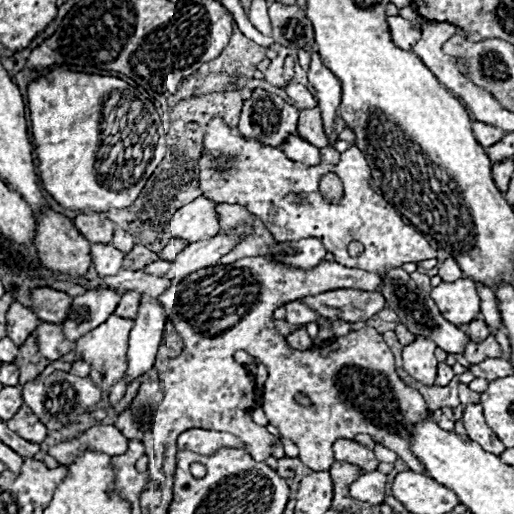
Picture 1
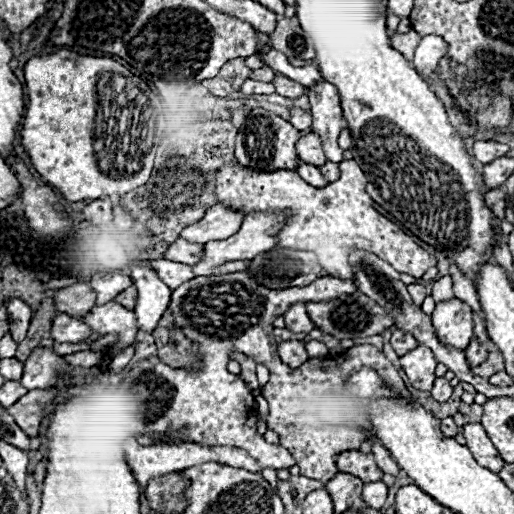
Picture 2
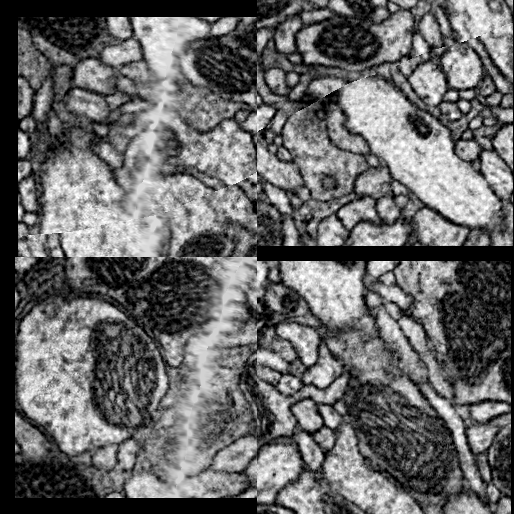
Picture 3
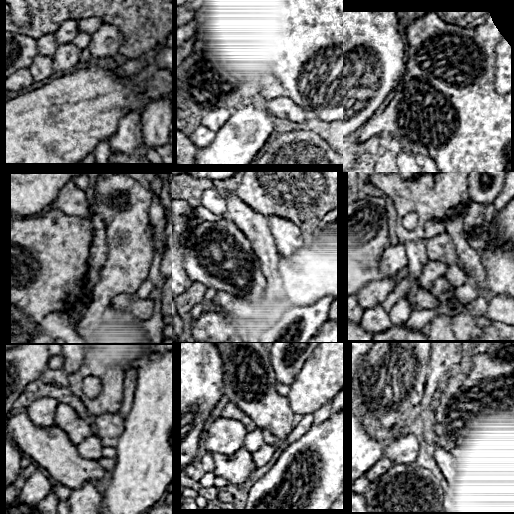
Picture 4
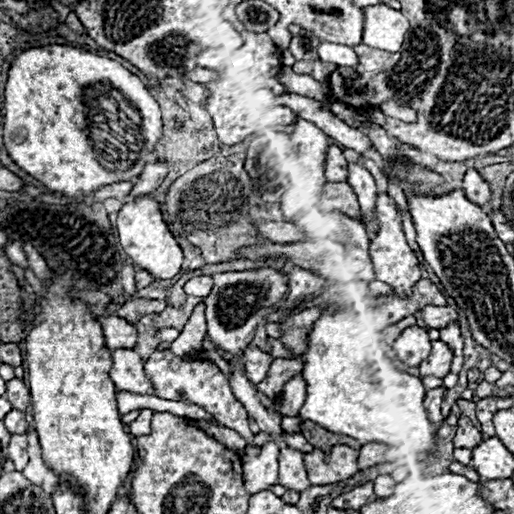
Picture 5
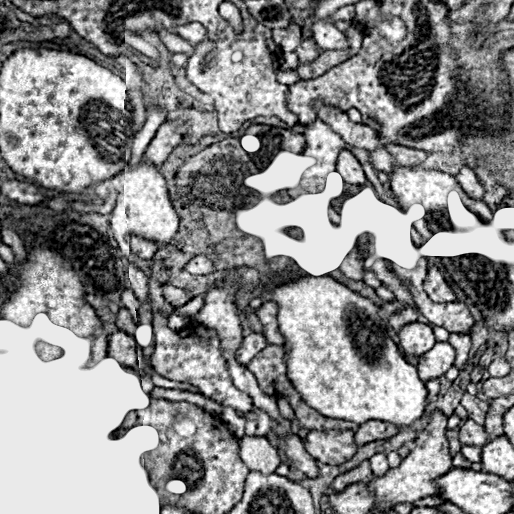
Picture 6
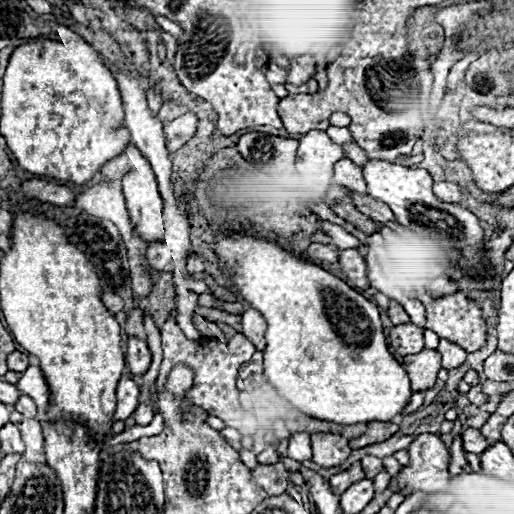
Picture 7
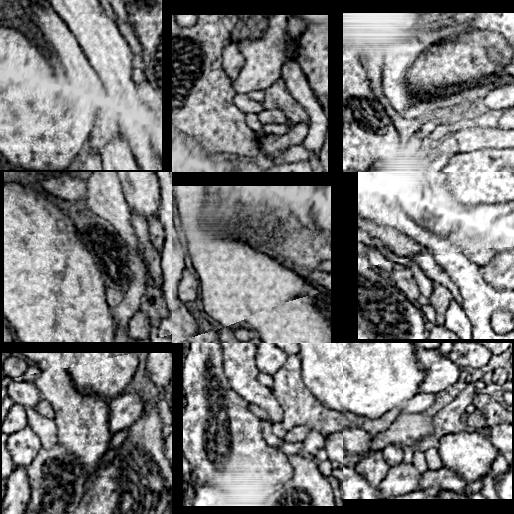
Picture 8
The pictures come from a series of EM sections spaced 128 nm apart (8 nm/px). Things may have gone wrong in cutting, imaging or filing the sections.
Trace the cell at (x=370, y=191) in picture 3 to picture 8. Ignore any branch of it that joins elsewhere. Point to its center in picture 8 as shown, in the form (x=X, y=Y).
(x=407, y=429)

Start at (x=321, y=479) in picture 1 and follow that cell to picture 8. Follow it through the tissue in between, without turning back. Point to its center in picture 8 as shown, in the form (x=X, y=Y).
(x=401, y=479)

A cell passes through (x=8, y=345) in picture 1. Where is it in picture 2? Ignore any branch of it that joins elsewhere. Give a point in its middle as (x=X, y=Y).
(x=7, y=348)

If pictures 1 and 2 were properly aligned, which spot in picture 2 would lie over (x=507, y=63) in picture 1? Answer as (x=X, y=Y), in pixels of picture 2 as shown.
(x=505, y=75)

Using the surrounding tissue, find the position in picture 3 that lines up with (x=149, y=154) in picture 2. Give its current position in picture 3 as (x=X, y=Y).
(x=153, y=406)

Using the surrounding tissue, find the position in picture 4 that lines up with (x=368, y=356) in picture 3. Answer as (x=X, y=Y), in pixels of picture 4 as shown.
(x=452, y=319)

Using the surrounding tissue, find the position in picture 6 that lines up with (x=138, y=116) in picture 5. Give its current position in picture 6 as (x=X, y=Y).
(x=136, y=96)

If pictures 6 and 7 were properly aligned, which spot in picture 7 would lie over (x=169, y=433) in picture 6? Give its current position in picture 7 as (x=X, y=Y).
(x=174, y=456)

